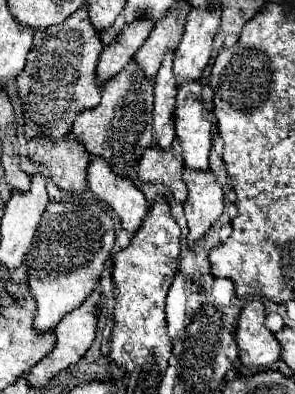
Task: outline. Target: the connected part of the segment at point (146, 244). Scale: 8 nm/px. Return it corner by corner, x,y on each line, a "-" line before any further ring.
159,198
149,214
145,216
141,228
135,232
131,244
127,248
123,248
121,252
117,252
113,256
113,294
115,294
115,326
111,332
111,340
109,340
109,356
111,360
119,366
119,368
127,368
125,372
131,372
129,368
143,368
145,364
153,364
157,366
157,378
163,376
163,372
167,370
167,360
171,356
171,340
167,336
167,322
165,322
165,296
167,290
175,278
177,272
177,262
179,262
179,236
181,230
177,226
177,222
173,220
171,212
169,212
169,204

